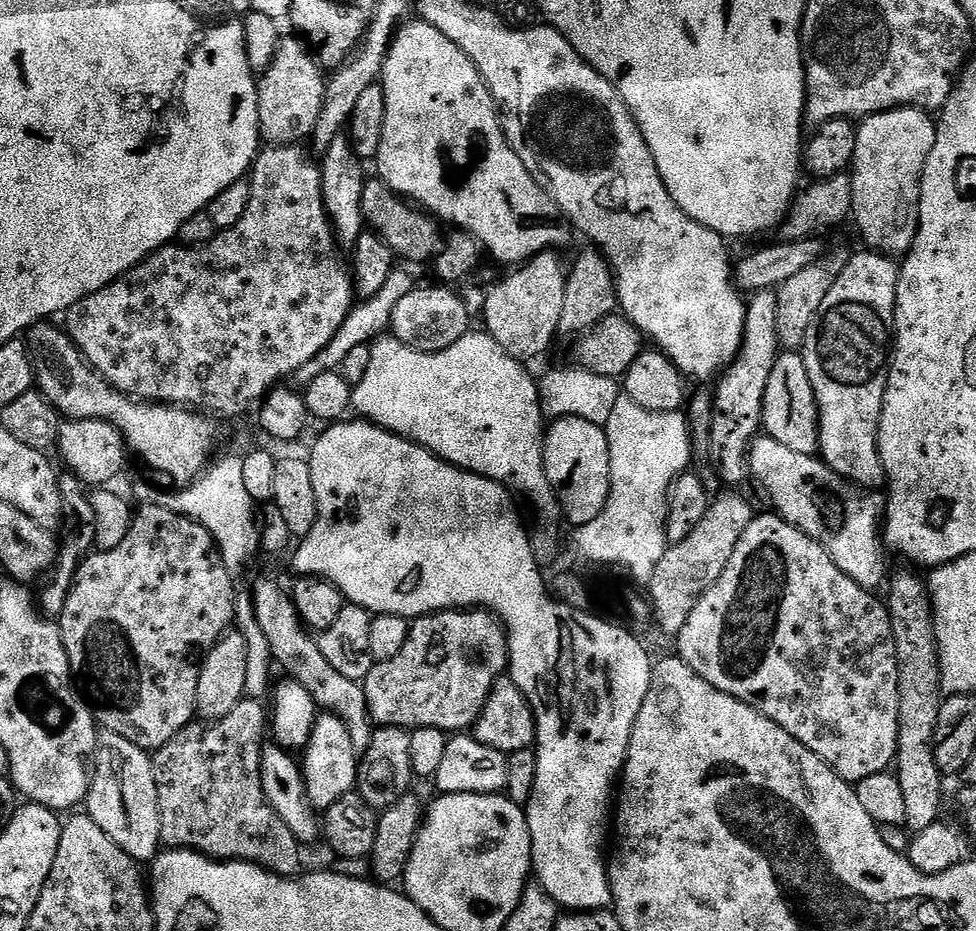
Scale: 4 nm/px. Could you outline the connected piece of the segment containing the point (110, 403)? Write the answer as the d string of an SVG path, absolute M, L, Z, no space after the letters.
M41 322L33 324L26 333L26 343L37 357L41 356L44 360L37 359L34 364L34 380L38 385L38 391L48 399L60 411L61 417L70 420L105 420L110 422L124 436L124 442L128 446L129 453L134 454L141 460L141 465L145 469L154 466L158 470L168 470L180 480L180 489L189 488L190 485L199 478L200 473L208 467L210 457L204 450L178 450L178 414L176 414L175 404L158 404L147 400L137 400L128 396L125 392L120 392L112 387L98 375L80 351L76 344L63 327L55 328L55 323Z

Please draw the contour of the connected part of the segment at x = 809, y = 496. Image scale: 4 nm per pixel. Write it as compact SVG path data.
M763 434L753 440L752 449L748 451L748 471L751 479L756 479L772 499L776 507L773 509L796 528L801 528L811 540L819 542L832 555L838 568L854 578L858 586L876 590L889 579L889 553L882 539L882 517L886 508L875 491L839 476L816 456L798 454Z

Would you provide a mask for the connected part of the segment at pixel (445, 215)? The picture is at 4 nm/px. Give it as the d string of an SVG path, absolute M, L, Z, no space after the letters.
M419 18L401 23L388 48L379 83L384 86L386 126L382 126L382 146L374 167L391 192L407 198L437 221L445 220L453 229L467 232L477 245L488 247L494 259L512 264L508 266L527 262L537 252L560 250L570 233L564 213L508 145L498 105L482 74L442 30Z

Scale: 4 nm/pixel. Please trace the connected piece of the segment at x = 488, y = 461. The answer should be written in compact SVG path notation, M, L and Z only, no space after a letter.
M470 330L454 346L437 352L419 352L391 334L384 334L371 342L370 367L362 382L352 389L352 408L357 417L367 423L393 432L395 436L421 444L447 464L453 464L467 472L485 476L496 484L507 488L517 497L525 496L532 503L536 515L536 529L531 529L532 549L536 563L541 566L552 564L560 556L560 523L566 517L552 492L550 482L546 482L544 469L544 438L546 417L540 408L540 395L536 389L537 381L527 372L525 365L516 360L487 331Z

